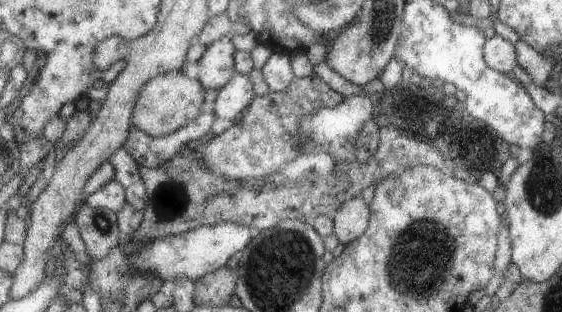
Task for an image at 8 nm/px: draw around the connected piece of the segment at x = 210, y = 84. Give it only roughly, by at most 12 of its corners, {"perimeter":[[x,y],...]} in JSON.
{"perimeter":[[230,38],[206,48],[194,76],[206,90],[222,90],[236,76]]}

